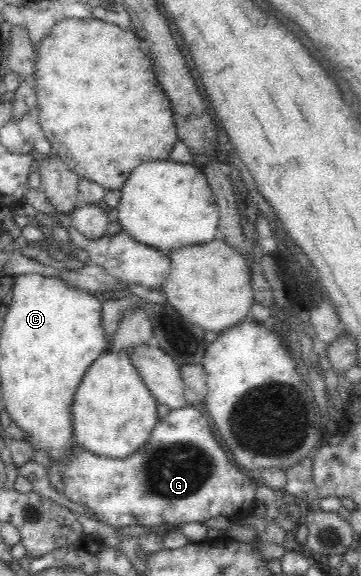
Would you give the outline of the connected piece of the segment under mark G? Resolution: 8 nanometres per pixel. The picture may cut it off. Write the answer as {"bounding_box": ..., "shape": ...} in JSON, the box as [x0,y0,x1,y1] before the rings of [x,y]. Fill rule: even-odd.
{"bounding_box":[49,405,257,528],"shape":[[[193,405],[171,409],[163,417],[150,441],[130,457],[114,459],[86,451],[78,447],[63,465],[63,476],[58,476],[60,468],[56,464],[49,471],[49,479],[55,490],[66,494],[72,502],[80,502],[93,509],[104,519],[104,523],[117,528],[155,527],[160,523],[170,523],[170,527],[180,523],[204,524],[218,515],[236,518],[252,514],[257,478],[251,476],[236,463],[231,463],[226,451],[214,439],[212,425],[208,417]]]}

